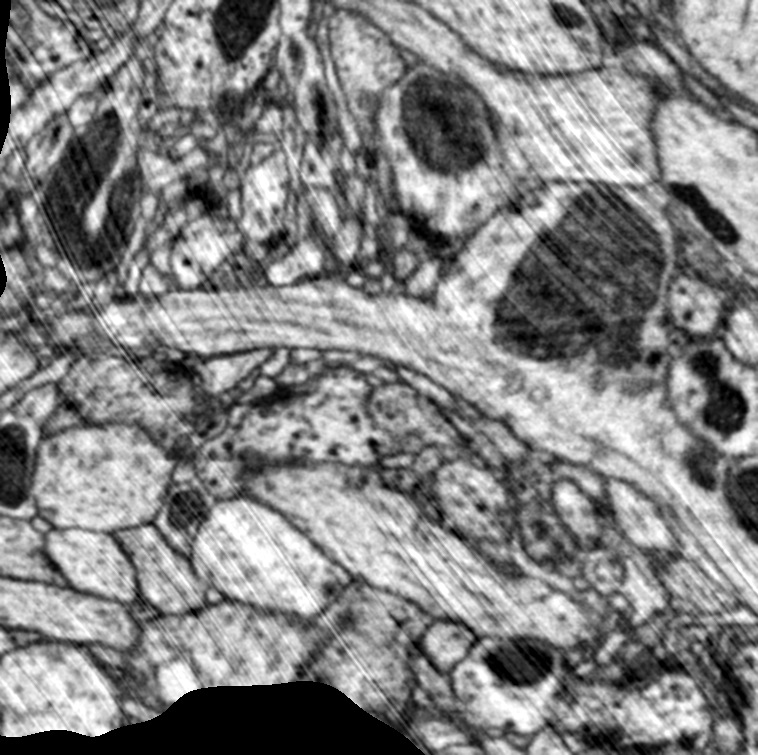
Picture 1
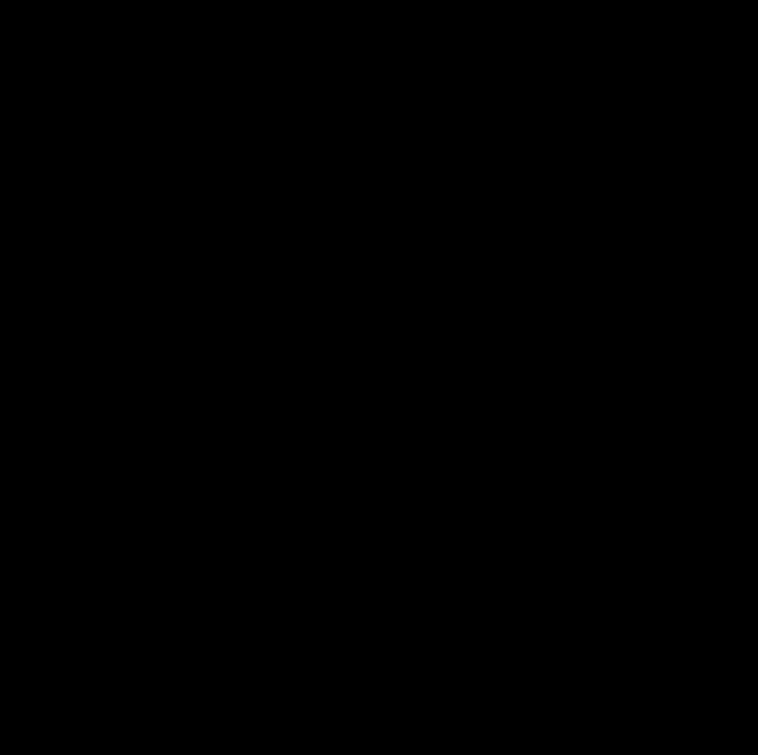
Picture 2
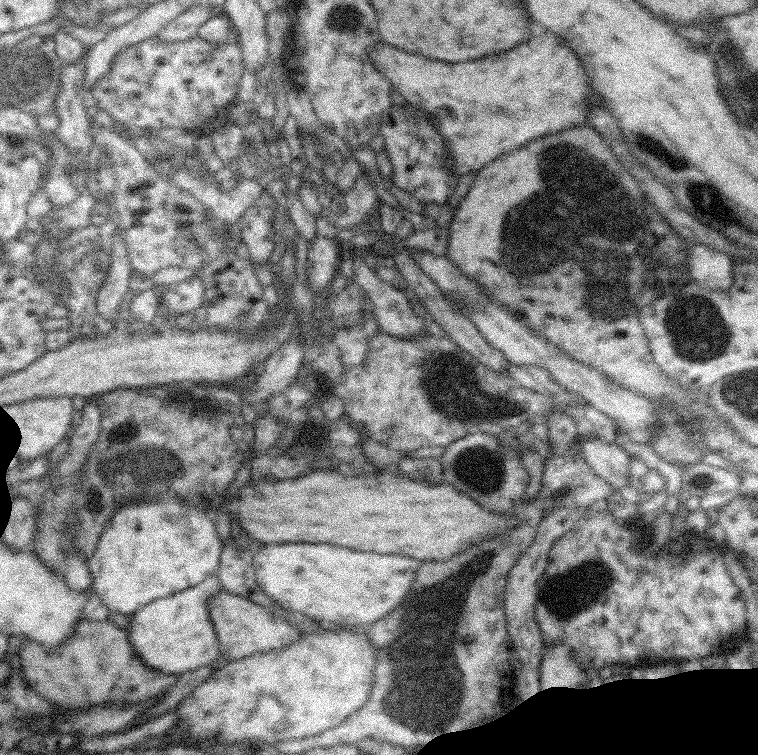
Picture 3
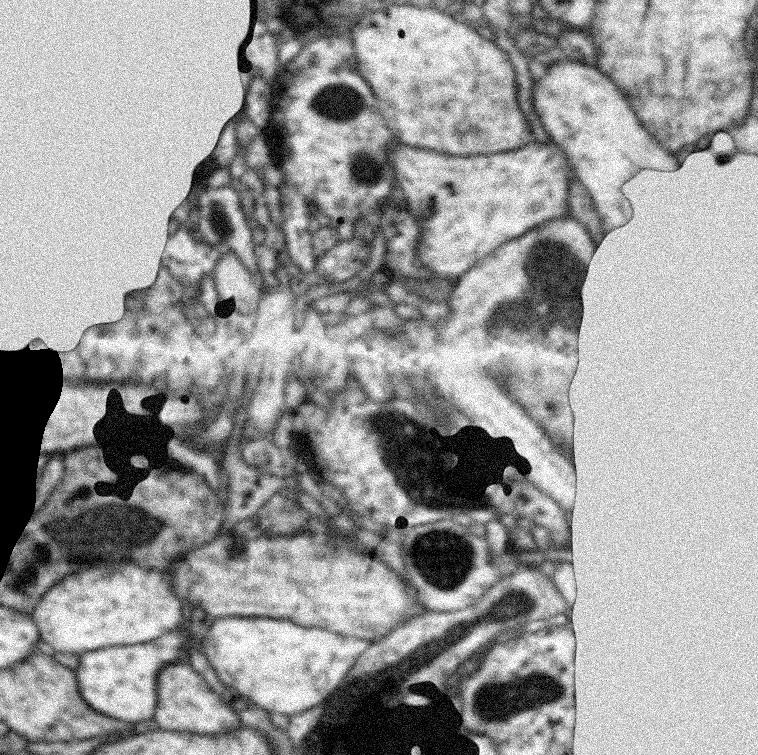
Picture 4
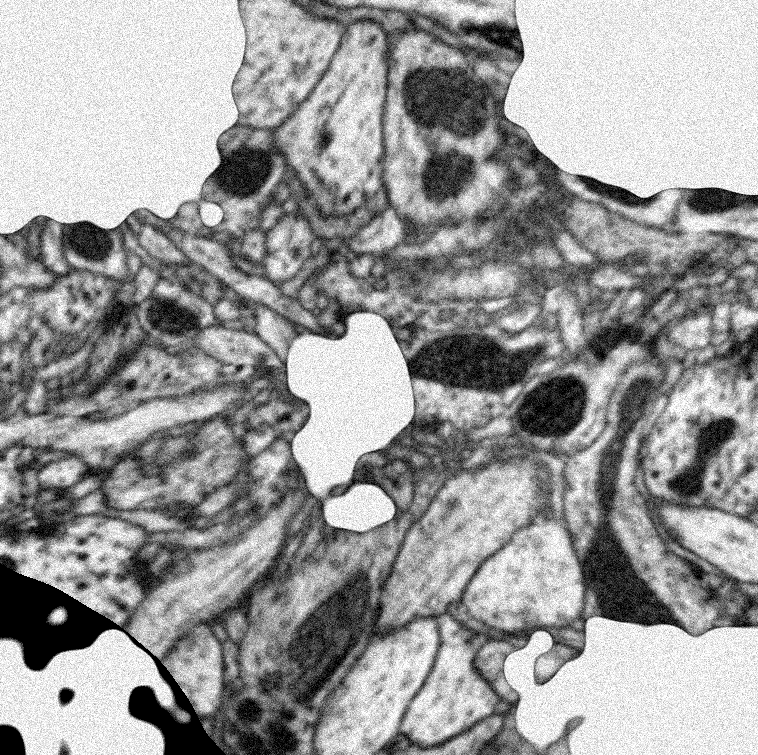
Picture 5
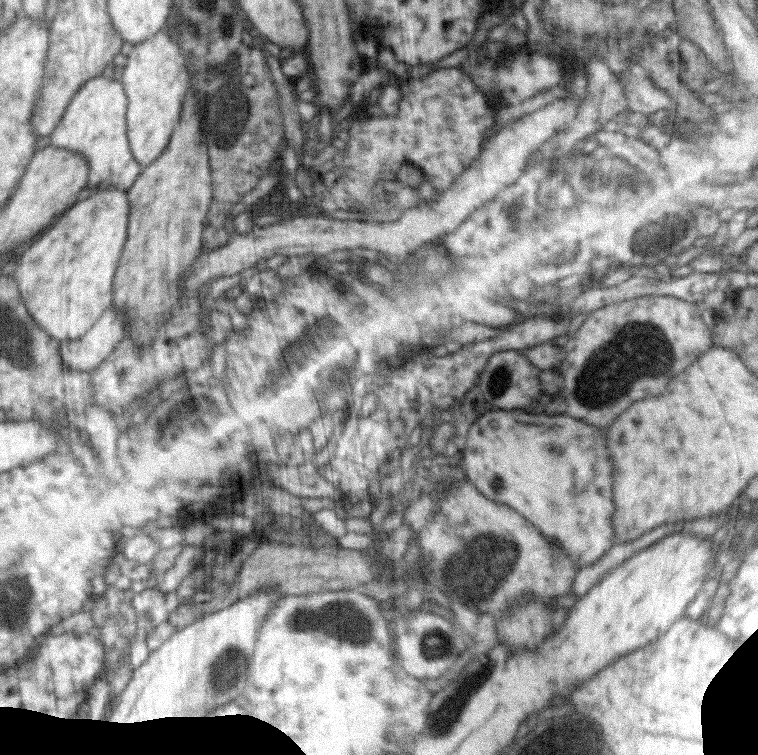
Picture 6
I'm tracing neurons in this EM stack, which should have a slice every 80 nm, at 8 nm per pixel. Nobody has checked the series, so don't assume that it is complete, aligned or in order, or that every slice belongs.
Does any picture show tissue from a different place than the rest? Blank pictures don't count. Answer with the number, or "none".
none

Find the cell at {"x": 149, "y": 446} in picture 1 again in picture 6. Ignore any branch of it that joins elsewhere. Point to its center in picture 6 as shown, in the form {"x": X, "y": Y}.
{"x": 156, "y": 77}

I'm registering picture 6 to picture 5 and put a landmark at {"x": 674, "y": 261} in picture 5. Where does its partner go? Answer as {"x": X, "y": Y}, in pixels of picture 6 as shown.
{"x": 231, "y": 570}

